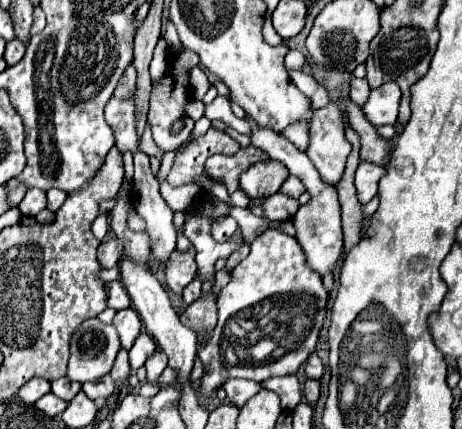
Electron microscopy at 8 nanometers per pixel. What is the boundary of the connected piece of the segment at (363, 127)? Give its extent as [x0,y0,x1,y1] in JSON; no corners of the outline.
[343,98,391,166]

